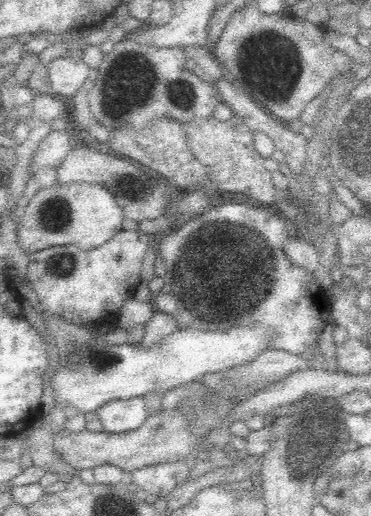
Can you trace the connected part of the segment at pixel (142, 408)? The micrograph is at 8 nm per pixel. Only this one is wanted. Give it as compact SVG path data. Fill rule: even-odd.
M141 397L109 402L97 410L103 431L107 433L124 433L135 430L148 418L149 413L148 398Z

